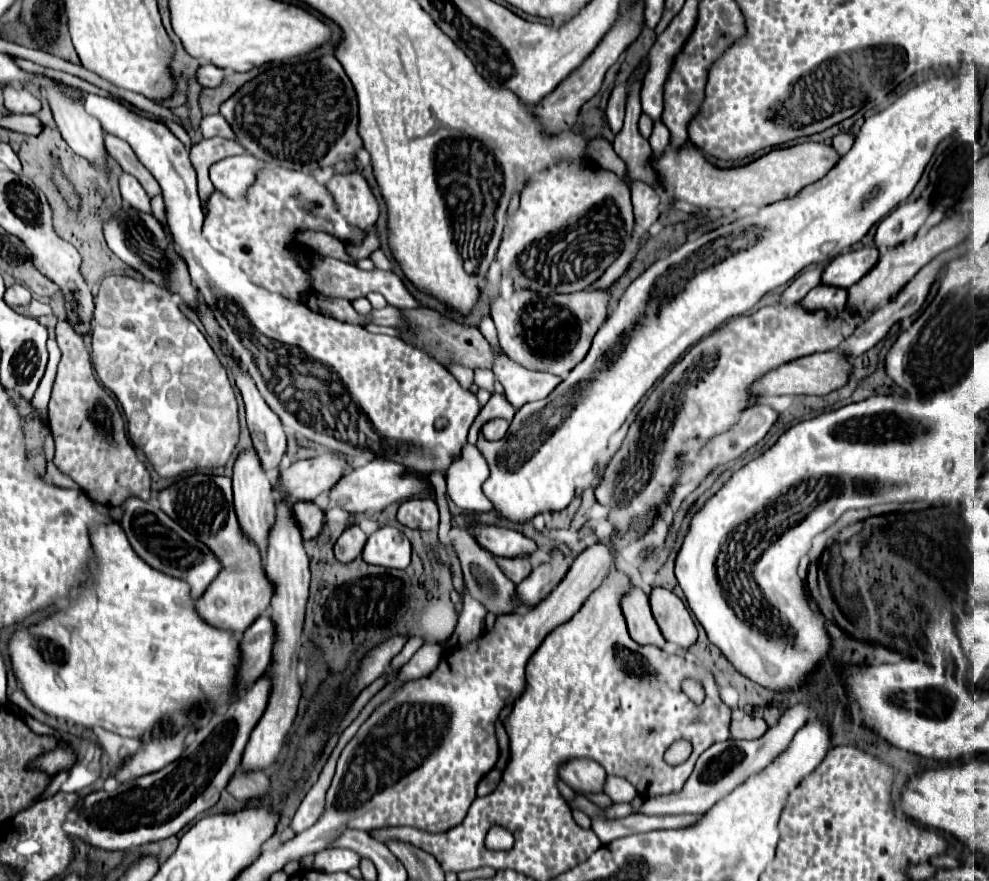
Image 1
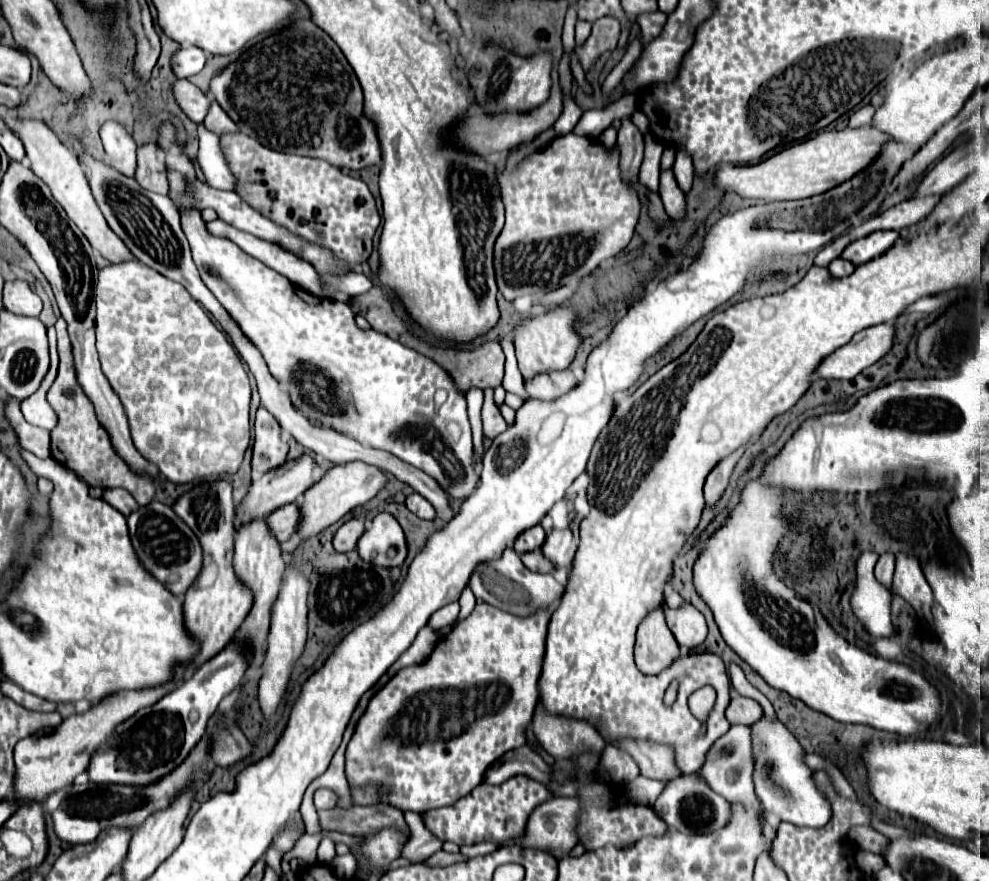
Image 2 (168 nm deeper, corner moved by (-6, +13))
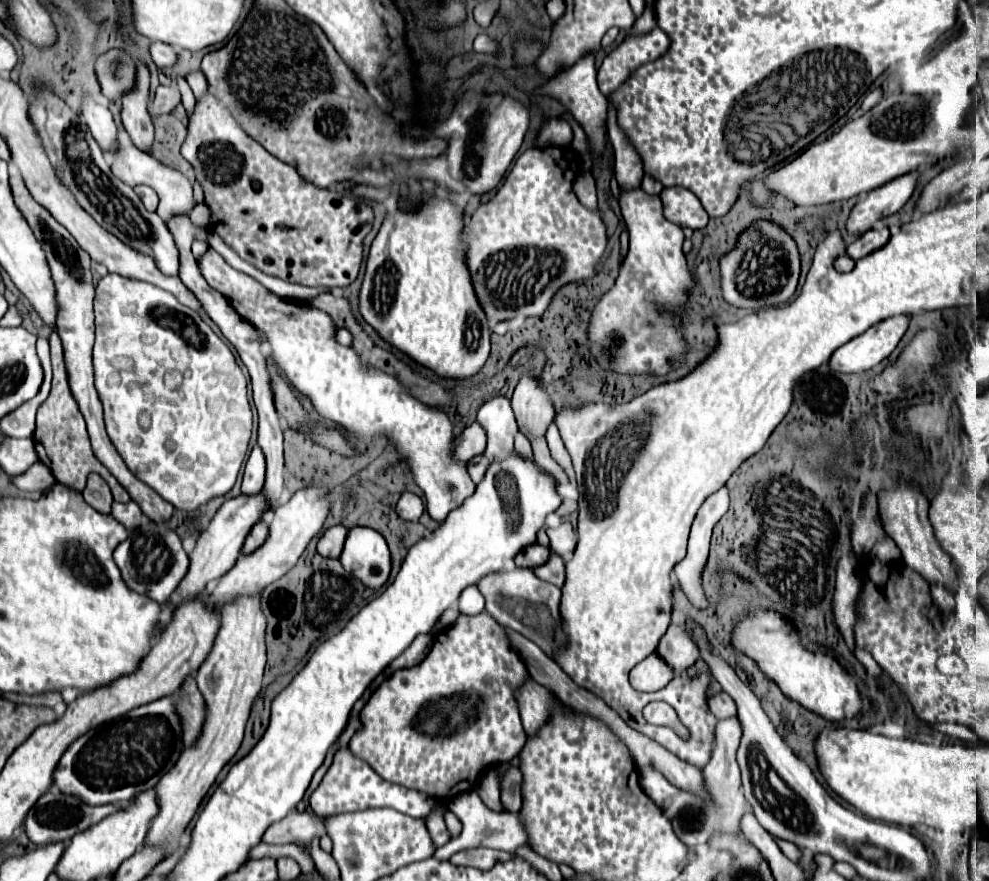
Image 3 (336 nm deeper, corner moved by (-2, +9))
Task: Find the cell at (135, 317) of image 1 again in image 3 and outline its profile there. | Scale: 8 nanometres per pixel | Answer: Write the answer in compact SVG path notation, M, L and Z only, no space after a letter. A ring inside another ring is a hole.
M115 273L105 275L95 291L93 371L95 389L105 411L107 435L139 481L181 511L197 511L211 499L231 491L253 429L247 381L231 349L199 313L183 307L159 287Z

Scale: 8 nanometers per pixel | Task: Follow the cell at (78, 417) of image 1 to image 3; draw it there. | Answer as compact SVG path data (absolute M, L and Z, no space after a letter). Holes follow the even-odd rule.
M55 331L51 333L49 343L51 343L51 363L53 363L53 387L51 387L49 397L45 399L45 403L37 411L37 429L35 429L35 435L33 435L39 461L45 463L51 469L57 483L63 483L69 489L75 489L75 491L81 493L85 489L87 475L89 473L99 473L109 483L115 501L119 501L119 503L131 501L129 493L107 471L107 467L103 467L97 461L97 457L91 451L91 443L89 443L89 435L87 435L87 429L85 429L85 423L83 423L83 415L81 415L81 411L77 407L77 401L73 399L71 389L67 385L63 347L61 347L61 339Z

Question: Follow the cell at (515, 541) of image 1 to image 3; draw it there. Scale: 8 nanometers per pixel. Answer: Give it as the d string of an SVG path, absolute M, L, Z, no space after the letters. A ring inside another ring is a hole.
M533 543L531 547L523 549L517 557L515 557L515 563L517 567L527 567L527 569L535 569L543 563L547 563L549 559L549 551L545 547L541 547L539 543Z

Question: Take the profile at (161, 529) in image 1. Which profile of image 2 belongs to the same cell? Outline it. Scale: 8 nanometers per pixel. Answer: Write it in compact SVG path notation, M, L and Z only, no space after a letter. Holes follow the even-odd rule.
M157 499L133 511L127 521L131 543L143 567L147 567L147 571L151 571L151 575L155 575L159 581L163 581L169 591L183 597L191 583L199 577L199 571L203 567L203 549L199 537L181 517L175 515L175 511L169 505Z

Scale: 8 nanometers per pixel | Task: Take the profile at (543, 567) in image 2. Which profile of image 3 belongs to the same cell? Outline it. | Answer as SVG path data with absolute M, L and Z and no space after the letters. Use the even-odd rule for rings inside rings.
M551 555L549 561L543 567L535 567L533 573L539 579L543 579L547 583L553 583L557 587L563 587L563 583L565 583L565 565L563 565L559 555Z

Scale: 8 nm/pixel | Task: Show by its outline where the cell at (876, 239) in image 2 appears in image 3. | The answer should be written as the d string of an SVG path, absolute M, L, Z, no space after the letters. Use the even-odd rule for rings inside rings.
M877 227L877 229L869 229L867 233L863 233L857 241L853 241L847 247L847 255L851 259L863 259L865 255L881 249L885 243L889 241L889 229L887 227Z

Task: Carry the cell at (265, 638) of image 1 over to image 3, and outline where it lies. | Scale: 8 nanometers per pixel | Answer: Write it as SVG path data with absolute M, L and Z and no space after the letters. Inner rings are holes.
M163 697L77 737L59 759L53 785L63 795L73 795L87 805L125 805L135 793L153 789L175 765L181 749L181 725L175 713L175 697ZM83 783L91 791L83 791Z

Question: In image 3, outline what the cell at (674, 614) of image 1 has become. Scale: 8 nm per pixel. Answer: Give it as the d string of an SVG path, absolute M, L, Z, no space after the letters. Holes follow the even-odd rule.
M671 623L667 633L663 635L663 639L657 645L657 655L677 675L677 673L689 669L699 659L699 649L695 647L695 643L691 643L691 637L687 637L687 633L681 627Z

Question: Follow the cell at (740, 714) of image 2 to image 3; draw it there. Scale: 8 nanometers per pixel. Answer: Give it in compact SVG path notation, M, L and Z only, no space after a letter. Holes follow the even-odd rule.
M715 693L707 699L707 705L709 705L709 711L717 717L717 719L727 719L727 717L735 717L737 711L735 711L735 701L725 693Z

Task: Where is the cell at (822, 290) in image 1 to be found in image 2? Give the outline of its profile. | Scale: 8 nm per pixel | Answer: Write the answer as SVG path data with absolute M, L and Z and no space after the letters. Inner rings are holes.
M835 259L835 261L829 265L829 273L831 273L831 277L835 277L835 279L849 277L853 271L855 271L855 265L847 263L845 259Z

